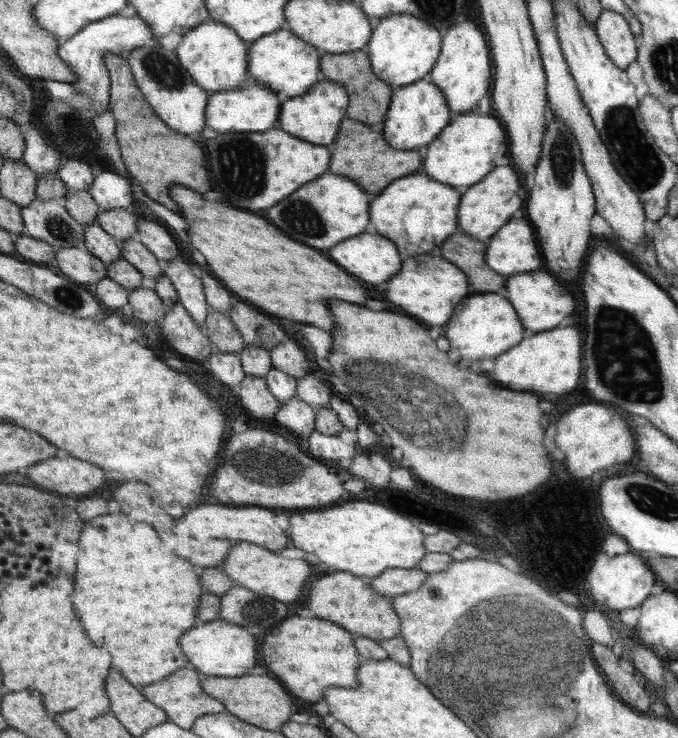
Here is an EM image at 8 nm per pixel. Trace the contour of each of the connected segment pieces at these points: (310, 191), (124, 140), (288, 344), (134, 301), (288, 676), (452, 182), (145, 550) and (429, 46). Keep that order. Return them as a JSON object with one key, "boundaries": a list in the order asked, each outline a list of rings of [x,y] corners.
{"boundaries":[[[[326,172],[305,186],[306,188],[298,188],[294,196],[286,196],[286,200],[278,204],[278,208],[274,206],[266,212],[266,218],[274,220],[274,224],[278,224],[282,232],[286,232],[286,236],[294,236],[294,240],[302,240],[312,248],[326,250],[346,238],[369,230],[372,196],[356,181],[337,173]]],[[[110,53],[106,55],[104,64],[112,78],[108,107],[114,115],[115,135],[128,177],[136,180],[152,200],[178,212],[178,206],[168,196],[168,186],[186,184],[186,188],[194,188],[196,192],[206,192],[212,188],[208,180],[210,176],[204,150],[196,142],[192,142],[188,135],[176,132],[157,116],[157,112],[146,102],[136,85],[126,58]]],[[[288,338],[269,351],[271,366],[276,370],[285,372],[288,376],[297,380],[306,376],[310,371],[310,362],[306,358],[304,350],[294,341]]],[[[149,283],[129,291],[129,303],[133,308],[132,316],[140,322],[147,323],[163,320],[170,307]]],[[[290,616],[264,636],[261,657],[263,667],[276,676],[294,696],[308,702],[321,702],[328,687],[354,688],[360,683],[358,677],[361,657],[357,652],[355,636],[346,628],[328,620]]],[[[477,112],[454,116],[440,135],[422,150],[422,172],[442,184],[467,191],[479,184],[509,152],[508,135],[499,118],[493,114],[480,116]]],[[[105,514],[104,516],[96,516],[85,521],[85,528],[81,534],[80,548],[81,553],[78,559],[78,596],[74,596],[74,612],[78,612],[80,616],[86,616],[82,618],[82,624],[86,624],[86,632],[90,632],[90,636],[94,636],[94,644],[98,646],[104,646],[110,648],[110,652],[113,655],[113,666],[111,672],[118,672],[122,676],[125,676],[126,680],[130,681],[130,684],[137,685],[139,687],[145,687],[149,684],[160,683],[161,680],[168,678],[174,672],[181,671],[182,668],[189,666],[190,658],[185,655],[184,649],[180,648],[180,638],[188,628],[192,628],[194,624],[194,614],[196,614],[196,602],[202,594],[202,586],[198,582],[198,572],[196,572],[196,566],[192,566],[190,562],[174,556],[174,554],[164,554],[160,550],[160,544],[162,540],[158,538],[158,532],[154,530],[154,526],[145,522],[130,521],[129,517],[125,514]]],[[[409,14],[392,15],[374,22],[373,36],[365,49],[373,62],[373,72],[392,88],[415,84],[428,78],[436,66],[440,52],[440,38],[436,27],[421,17]]]]}

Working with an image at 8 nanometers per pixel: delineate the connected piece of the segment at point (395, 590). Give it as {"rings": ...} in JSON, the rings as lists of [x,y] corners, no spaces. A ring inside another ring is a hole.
{"rings":[[[392,569],[374,577],[370,584],[384,597],[398,597],[418,590],[427,573],[419,569]]]}

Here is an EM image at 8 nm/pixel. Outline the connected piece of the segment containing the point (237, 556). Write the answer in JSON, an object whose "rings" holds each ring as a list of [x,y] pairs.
{"rings":[[[234,542],[234,552],[226,556],[226,562],[218,568],[222,569],[235,584],[248,588],[254,594],[270,596],[279,602],[294,602],[304,596],[306,584],[310,580],[310,564],[306,560],[288,560],[272,554],[270,549],[260,548],[260,545]]]}

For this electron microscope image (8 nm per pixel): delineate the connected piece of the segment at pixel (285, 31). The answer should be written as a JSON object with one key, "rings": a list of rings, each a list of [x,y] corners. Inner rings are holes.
{"rings":[[[282,28],[251,42],[248,75],[252,76],[254,80],[260,81],[272,92],[284,94],[289,99],[299,97],[306,94],[318,82],[321,55],[318,49],[302,40],[289,28]]]}

